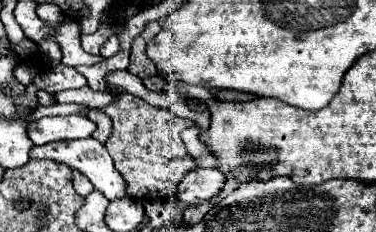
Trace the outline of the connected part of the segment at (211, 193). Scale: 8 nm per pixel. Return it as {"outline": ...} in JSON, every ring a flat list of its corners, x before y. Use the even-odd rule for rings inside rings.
{"outline":[[192,169,178,187,178,197,186,205,202,205,222,193,226,177,218,169]]}

